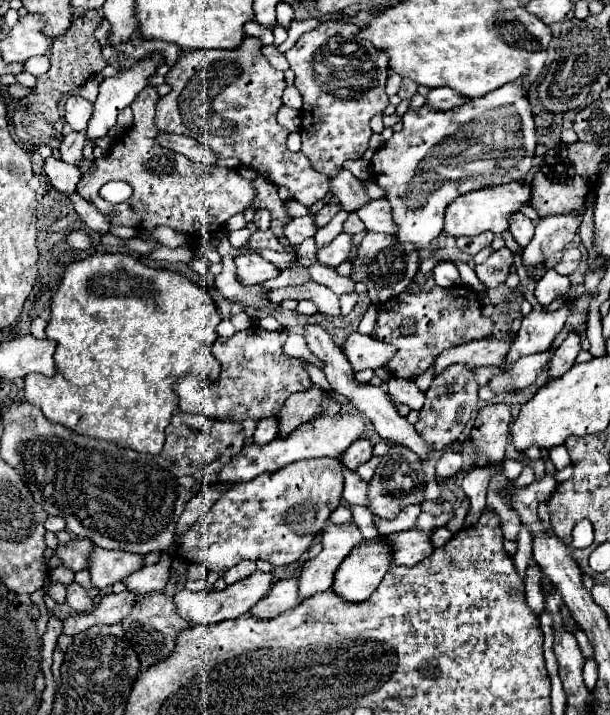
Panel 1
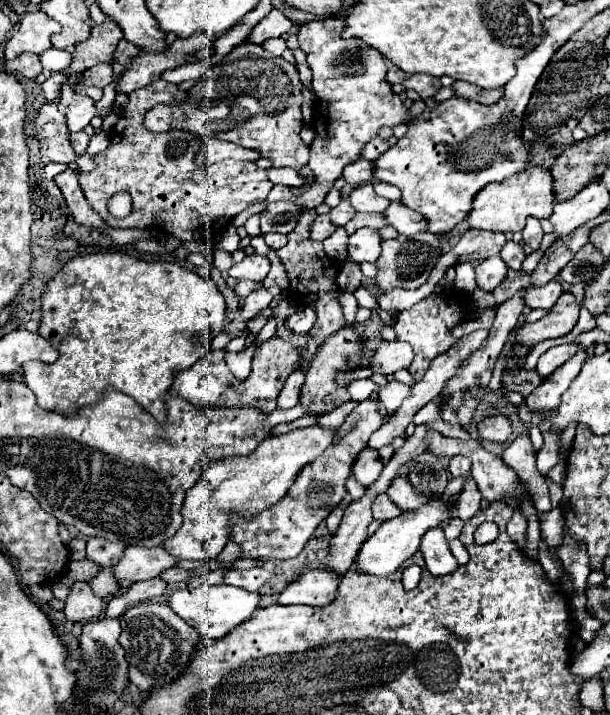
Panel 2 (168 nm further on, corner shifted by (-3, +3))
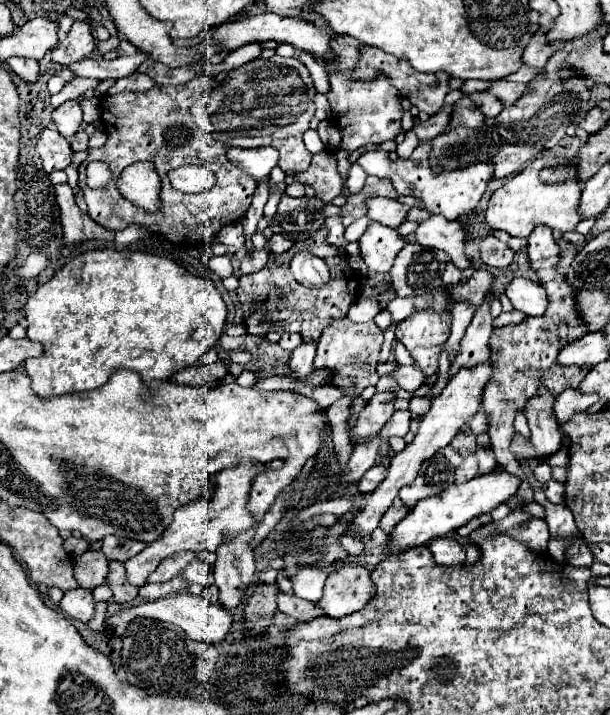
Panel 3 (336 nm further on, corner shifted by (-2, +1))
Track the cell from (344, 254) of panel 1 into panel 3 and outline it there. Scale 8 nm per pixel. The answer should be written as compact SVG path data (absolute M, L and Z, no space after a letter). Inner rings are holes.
M370 221L358 243L368 269L374 273L388 273L392 269L396 253L400 253L408 239L404 239L396 229L384 227L378 221Z

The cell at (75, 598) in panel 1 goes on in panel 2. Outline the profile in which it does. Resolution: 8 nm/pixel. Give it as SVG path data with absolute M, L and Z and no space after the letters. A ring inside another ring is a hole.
M75 583L69 593L69 599L65 601L63 611L67 615L67 621L71 621L71 623L89 621L89 619L95 619L97 615L101 615L103 601L93 595L93 591L87 583Z

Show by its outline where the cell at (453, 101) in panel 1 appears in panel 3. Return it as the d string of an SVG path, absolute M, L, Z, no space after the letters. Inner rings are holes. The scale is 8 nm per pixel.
M492 81L492 87L488 91L494 93L504 103L504 107L508 107L514 105L528 91L528 85L510 83L510 81Z

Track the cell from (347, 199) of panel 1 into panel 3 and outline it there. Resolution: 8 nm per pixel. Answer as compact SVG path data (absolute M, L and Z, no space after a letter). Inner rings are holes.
M384 197L368 199L368 217L386 227L392 227L392 229L398 229L406 221L408 211L410 211L410 207L394 201L394 199L384 199Z

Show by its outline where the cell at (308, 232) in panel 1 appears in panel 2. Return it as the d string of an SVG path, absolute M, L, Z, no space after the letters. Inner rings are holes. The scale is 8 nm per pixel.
M317 215L317 219L313 221L313 227L311 227L311 239L323 241L333 231L335 231L335 225L329 221L329 215Z

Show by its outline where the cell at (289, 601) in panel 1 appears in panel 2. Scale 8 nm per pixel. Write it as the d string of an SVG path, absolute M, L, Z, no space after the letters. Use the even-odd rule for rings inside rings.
M311 569L305 571L297 581L287 583L287 587L279 593L277 603L323 607L335 599L337 585L339 585L337 573Z

